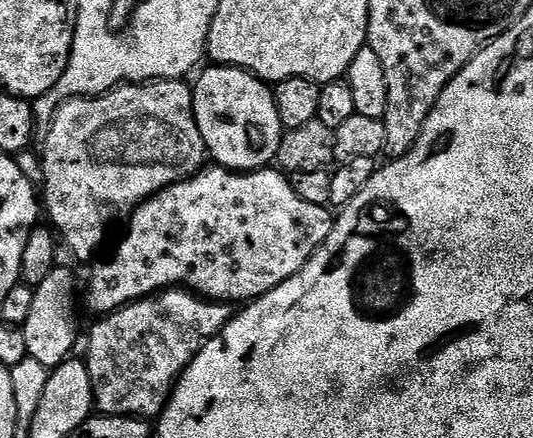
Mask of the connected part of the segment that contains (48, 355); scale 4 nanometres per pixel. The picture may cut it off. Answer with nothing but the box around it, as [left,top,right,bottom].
[21,265,77,370]

